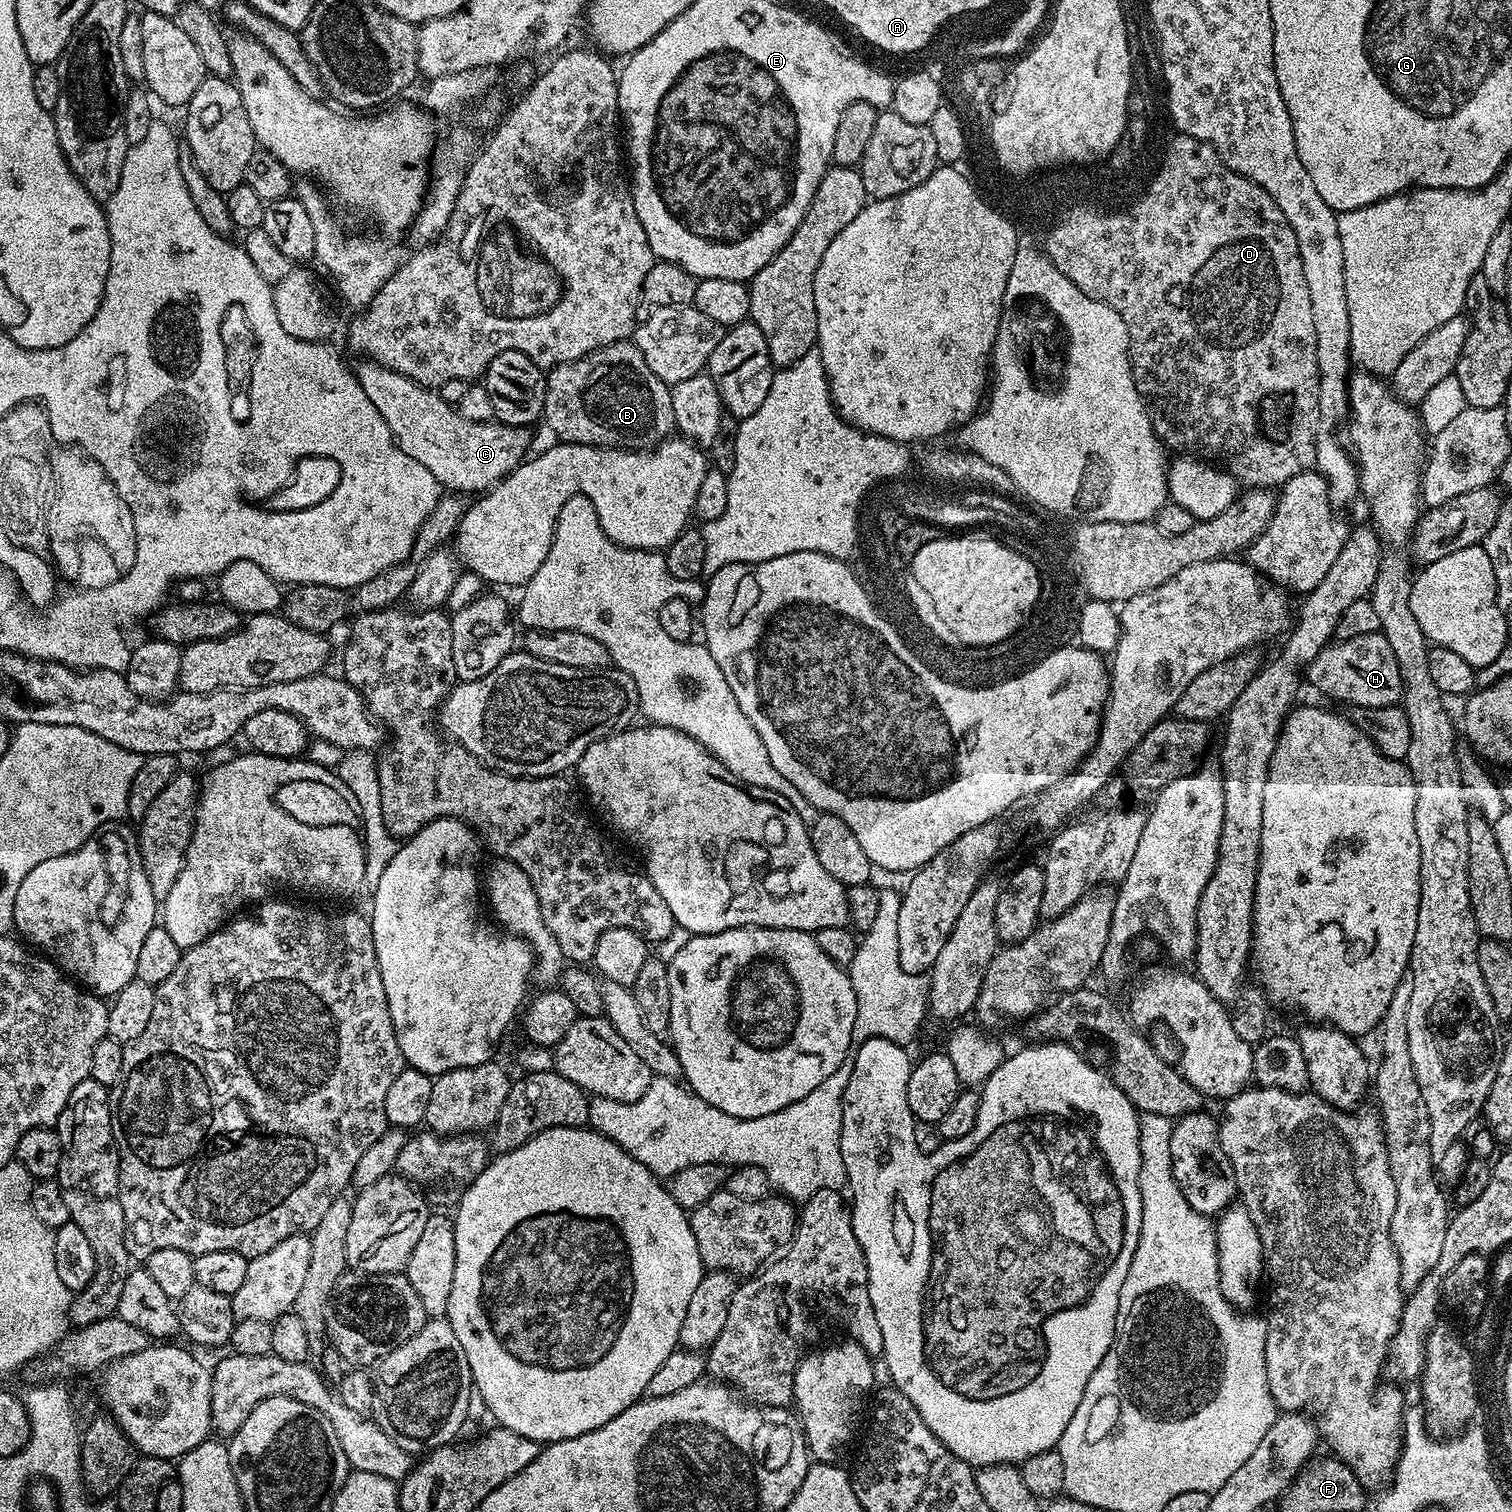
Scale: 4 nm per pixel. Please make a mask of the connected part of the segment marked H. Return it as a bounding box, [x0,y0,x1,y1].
[1306,631,1404,710]

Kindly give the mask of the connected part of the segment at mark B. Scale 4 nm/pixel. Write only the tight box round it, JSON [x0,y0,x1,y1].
[543,340,676,450]

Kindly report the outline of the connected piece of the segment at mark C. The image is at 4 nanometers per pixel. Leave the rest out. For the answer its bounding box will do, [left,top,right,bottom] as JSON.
[354,359,532,494]

